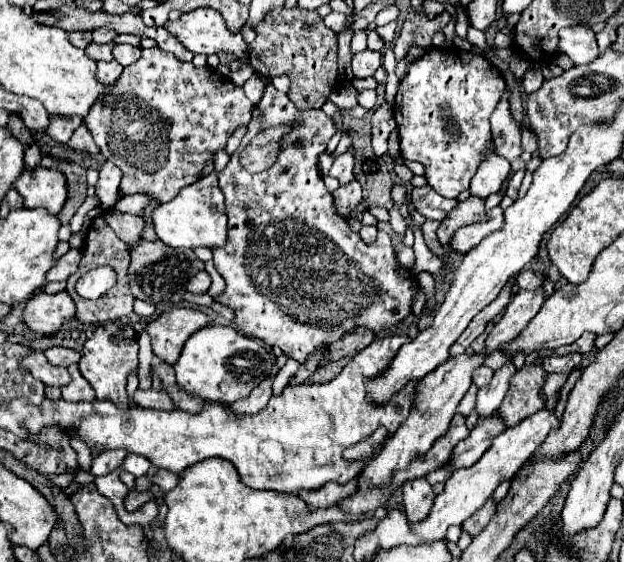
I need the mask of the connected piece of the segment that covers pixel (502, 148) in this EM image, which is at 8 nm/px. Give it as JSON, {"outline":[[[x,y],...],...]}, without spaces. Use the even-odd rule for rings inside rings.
{"outline":[[[510,92],[502,96],[500,104],[496,106],[490,122],[492,122],[492,136],[496,144],[496,154],[506,158],[512,166],[512,172],[524,170],[526,162],[522,162],[522,148],[520,148],[520,126],[518,122],[512,120],[510,116],[510,106],[508,106],[508,96]]]}

